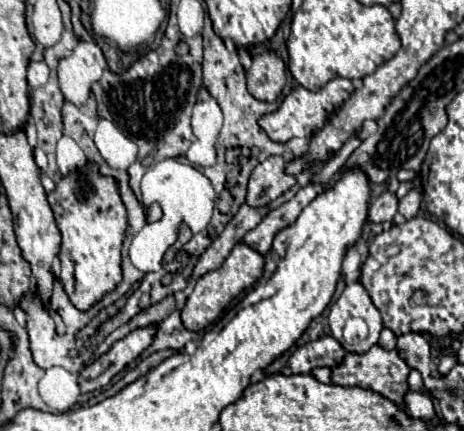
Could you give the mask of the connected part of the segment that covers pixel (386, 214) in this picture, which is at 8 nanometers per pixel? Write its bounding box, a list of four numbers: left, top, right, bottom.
[368,192,398,222]

